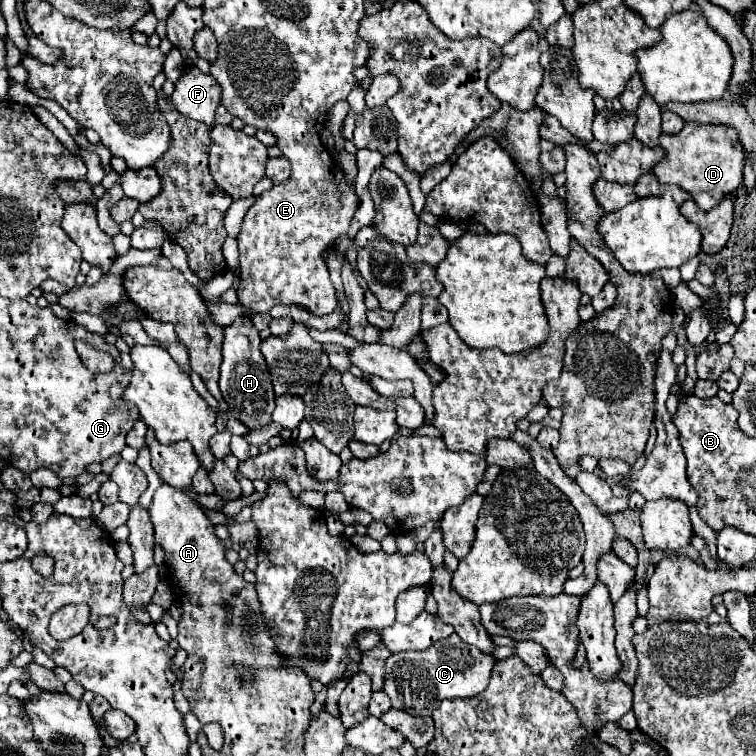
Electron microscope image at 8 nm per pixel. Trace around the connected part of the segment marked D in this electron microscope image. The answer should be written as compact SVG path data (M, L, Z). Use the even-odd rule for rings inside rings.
M684 123L676 135L660 135L660 147L666 151L662 163L654 165L654 175L660 183L672 183L692 195L694 203L710 211L720 199L732 193L742 183L744 149L738 141L738 131L726 125Z

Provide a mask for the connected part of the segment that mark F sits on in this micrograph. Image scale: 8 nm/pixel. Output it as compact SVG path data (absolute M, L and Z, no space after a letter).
M186 67L176 81L170 101L190 119L214 125L214 113L220 105L220 87L208 73L202 73L196 67Z

